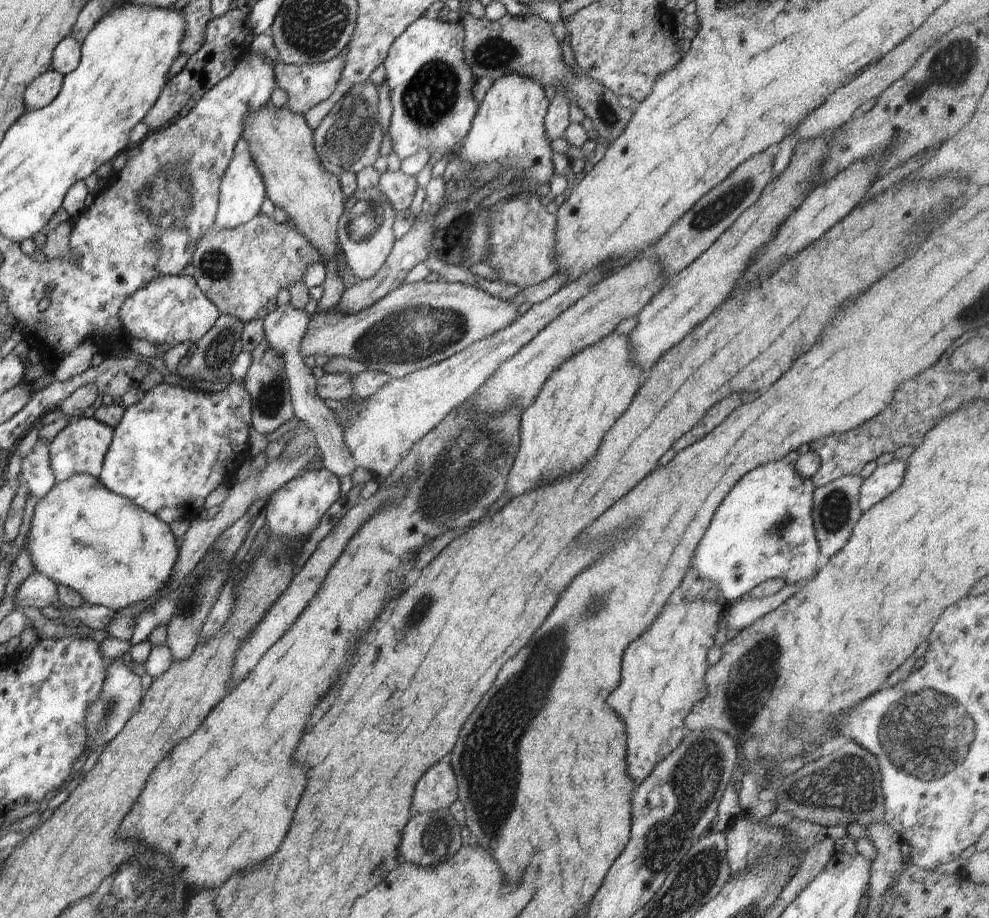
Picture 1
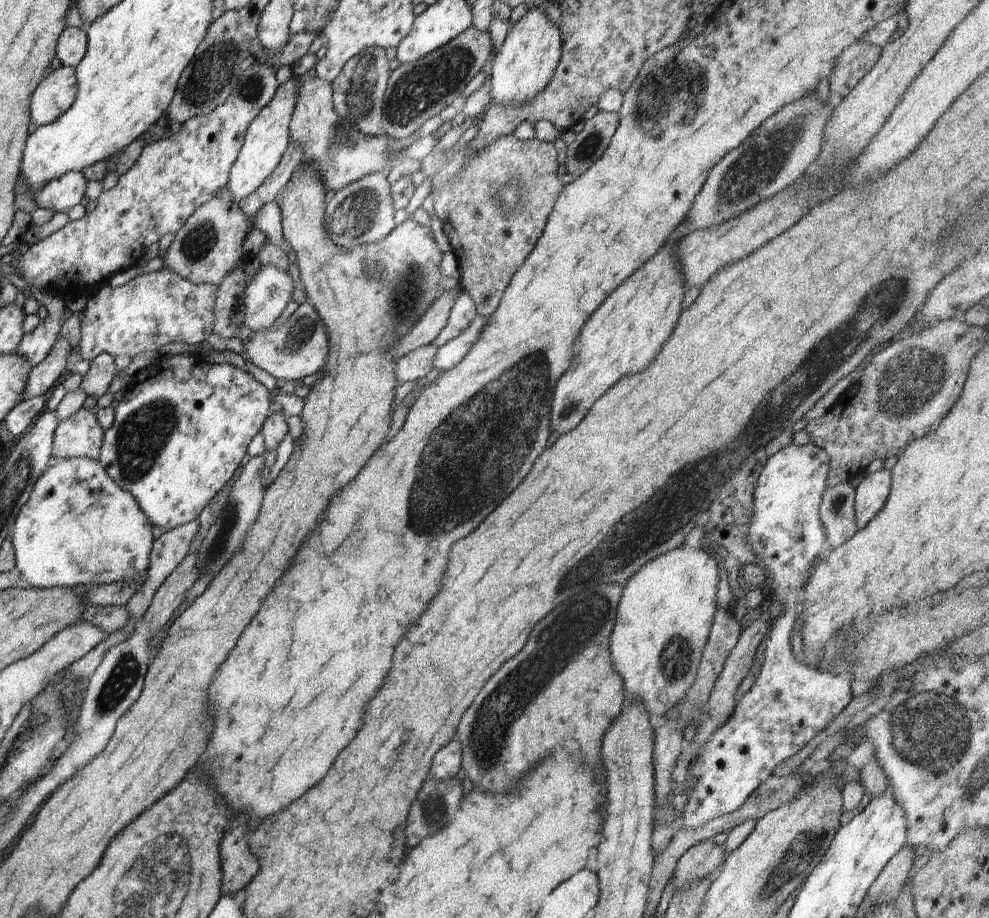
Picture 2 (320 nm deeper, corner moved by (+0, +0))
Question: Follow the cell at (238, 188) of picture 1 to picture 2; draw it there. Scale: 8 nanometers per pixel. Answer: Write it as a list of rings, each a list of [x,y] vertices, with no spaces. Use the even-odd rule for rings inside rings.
[[[292,78],[286,84],[282,84],[270,103],[248,126],[240,154],[230,170],[228,182],[228,188],[236,203],[246,199],[246,196],[250,196],[252,192],[256,192],[280,164],[282,156],[291,142],[289,125],[296,107],[298,88],[300,88],[298,82],[299,79]]]

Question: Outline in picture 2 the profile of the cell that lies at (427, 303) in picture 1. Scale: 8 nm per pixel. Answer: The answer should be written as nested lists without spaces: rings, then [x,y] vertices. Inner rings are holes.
[[[306,302],[276,330],[271,327],[262,332],[254,331],[250,340],[244,342],[244,354],[254,366],[266,370],[270,376],[296,383],[324,367],[330,354],[330,342],[320,314]]]

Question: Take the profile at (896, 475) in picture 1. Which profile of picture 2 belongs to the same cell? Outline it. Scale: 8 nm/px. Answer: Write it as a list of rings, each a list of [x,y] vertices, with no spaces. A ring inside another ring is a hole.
[[[882,469],[875,474],[867,474],[864,480],[855,488],[855,514],[858,529],[864,528],[882,510],[891,492],[891,480],[891,472]]]

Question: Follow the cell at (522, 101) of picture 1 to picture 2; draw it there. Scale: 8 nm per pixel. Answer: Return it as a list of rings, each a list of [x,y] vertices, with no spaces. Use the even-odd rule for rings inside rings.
[[[540,8],[529,9],[521,20],[512,25],[498,53],[493,56],[494,60],[490,68],[491,101],[502,106],[502,104],[526,104],[526,102],[534,100],[534,96],[542,93],[542,90],[548,86],[554,76],[561,58],[561,48],[562,40],[558,25],[553,24]]]

